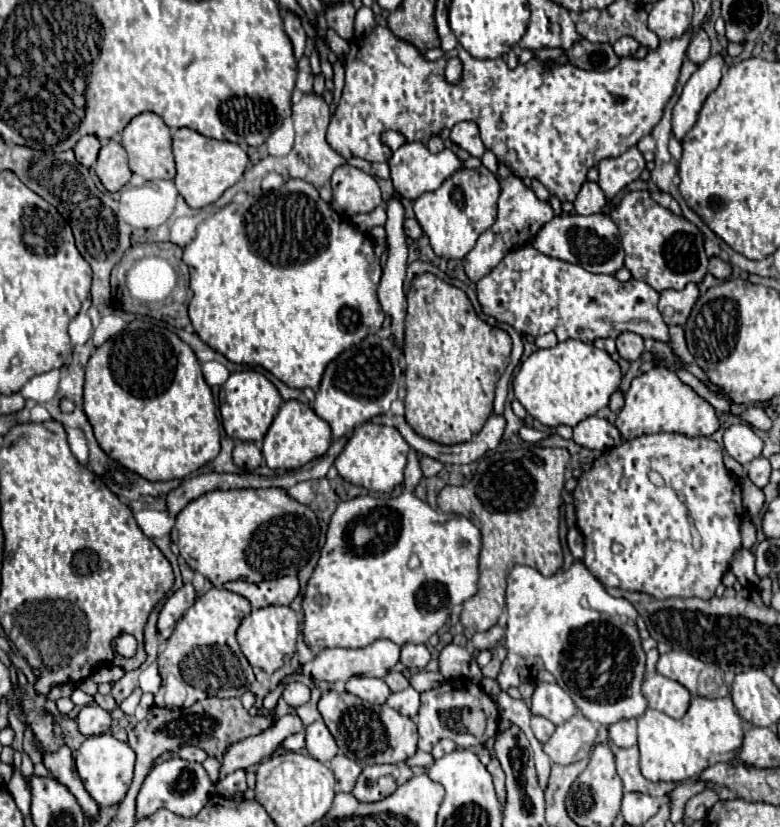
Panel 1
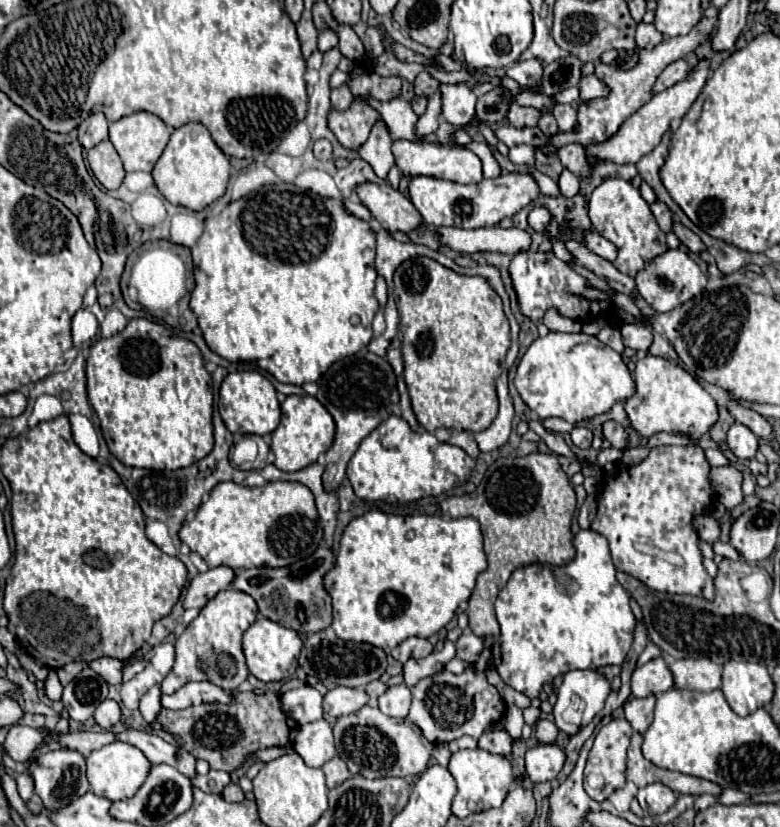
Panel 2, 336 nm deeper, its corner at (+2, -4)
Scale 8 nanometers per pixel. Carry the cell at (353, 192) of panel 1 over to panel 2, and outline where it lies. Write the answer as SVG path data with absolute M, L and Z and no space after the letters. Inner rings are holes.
M364 182L354 192L380 222L380 226L388 232L410 232L422 222L414 204L390 184Z

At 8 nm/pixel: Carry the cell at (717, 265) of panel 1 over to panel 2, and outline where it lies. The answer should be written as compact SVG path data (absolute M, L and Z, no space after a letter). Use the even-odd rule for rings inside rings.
M674 222L674 234L680 238L680 242L682 242L690 252L700 254L700 252L706 250L706 246L704 246L704 242L700 240L700 236L696 236L696 234L694 234L690 228L686 228L684 224Z

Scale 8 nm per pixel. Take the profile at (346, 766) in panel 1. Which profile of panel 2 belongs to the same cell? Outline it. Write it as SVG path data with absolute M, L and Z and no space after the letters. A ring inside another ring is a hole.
M334 756L330 762L326 762L326 764L322 766L322 770L324 770L324 774L326 774L326 784L328 784L328 788L338 786L338 784L342 784L344 780L348 780L348 778L352 776L350 770L348 770L348 766L346 766L338 756Z

